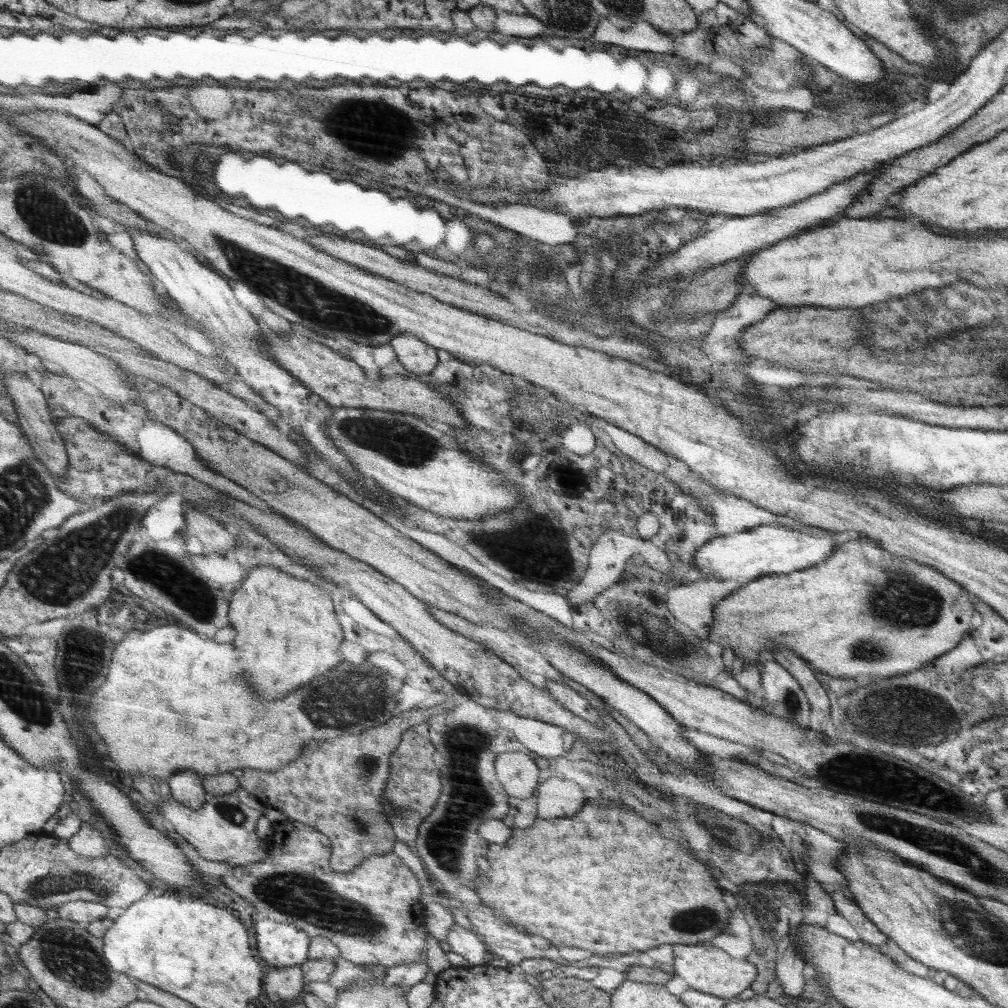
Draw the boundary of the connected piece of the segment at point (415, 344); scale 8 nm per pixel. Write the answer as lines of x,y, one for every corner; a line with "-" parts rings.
412,333
398,335
389,343
397,360
412,374
428,374
439,364
439,350

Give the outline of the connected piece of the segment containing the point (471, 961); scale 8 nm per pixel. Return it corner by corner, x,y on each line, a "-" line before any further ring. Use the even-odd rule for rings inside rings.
454,923
450,927
446,941
452,952
465,958
469,966
482,965
488,954
488,948
473,930
466,930

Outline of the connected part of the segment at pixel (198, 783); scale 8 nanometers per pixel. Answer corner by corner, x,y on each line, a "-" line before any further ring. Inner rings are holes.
194,770
178,772
169,779
173,796
187,804
188,807
200,811
210,799
208,789
205,787
205,777
202,773

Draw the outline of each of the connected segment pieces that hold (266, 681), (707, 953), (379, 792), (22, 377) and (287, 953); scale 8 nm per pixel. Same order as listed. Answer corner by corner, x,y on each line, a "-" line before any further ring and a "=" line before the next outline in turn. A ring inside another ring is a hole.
265,563
251,569
231,598
229,616
231,624
240,632
234,642
240,650
244,650
246,674
252,680
254,690
264,698
282,698
290,690
296,690
298,686
310,682
314,676
328,672
332,666
344,660
340,654
342,628
336,619
328,591
306,579
288,575
273,565
=
697,943
694,945
672,945
675,973
685,980
688,986
708,994
735,1000
736,996
750,987
756,979
756,966
745,960
730,957
723,949
712,945
=
398,713
388,724
380,728
372,728
372,732
364,732
364,736
340,736
336,740
328,740
322,744
312,744
304,750
300,760
294,760
292,768
282,768
276,772
252,770
244,768
240,776
241,786
254,794
264,807
276,808
287,815
288,819
307,824
319,829
324,835
331,837
332,852
330,868
333,872
351,872
360,866
360,862
372,855
390,853
396,844
391,823
384,813
383,795
387,790
388,764
390,757
400,744
402,733
409,728
406,714
=
8,372
5,383
8,384
8,390
16,398
16,408
19,409
20,424
27,433
28,439
31,440
32,446
36,450
36,455
41,462
49,469
54,476
66,476
71,468
71,459
65,439
60,436
60,428
57,427
56,420
52,418
48,400
44,392
28,377
26,373
=
264,917
254,922
254,928
258,952
270,968
292,967
307,962
312,939
303,929

